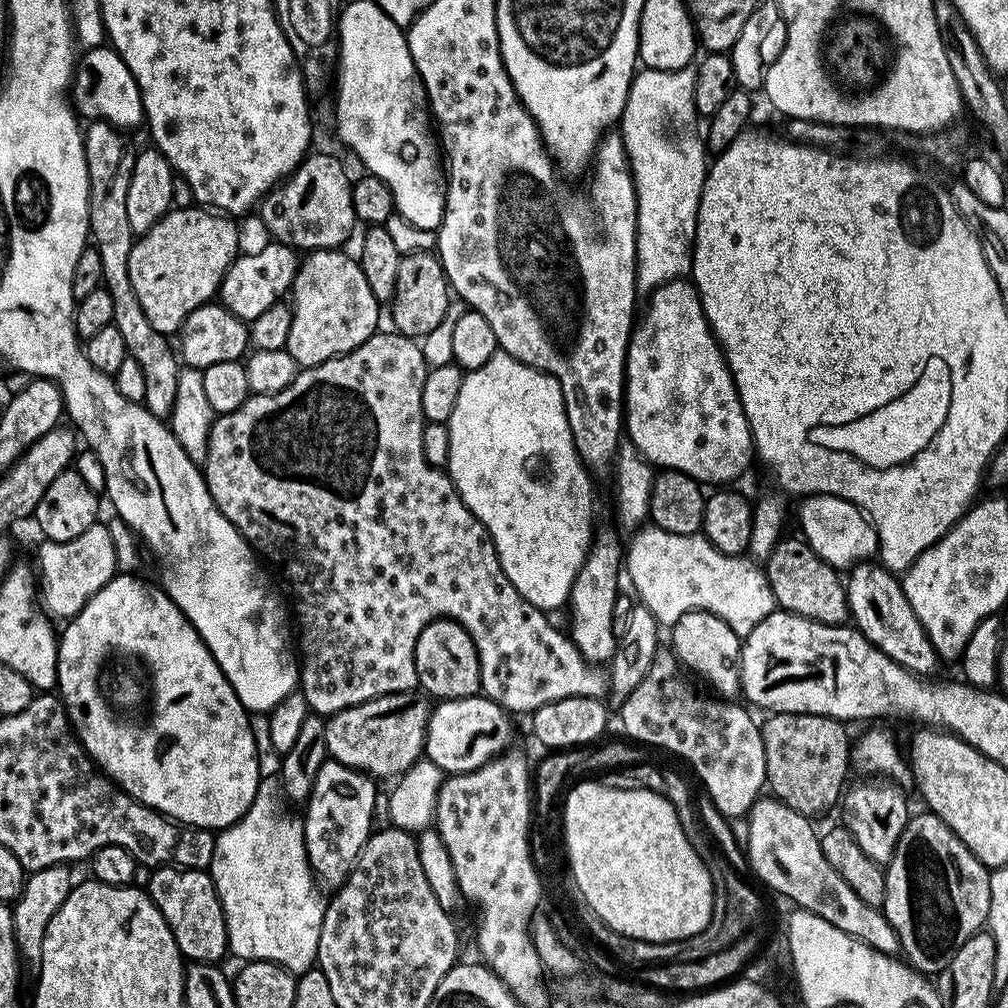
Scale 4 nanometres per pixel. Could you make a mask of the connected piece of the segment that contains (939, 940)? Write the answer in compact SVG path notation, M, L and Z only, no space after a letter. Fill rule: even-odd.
M921 810L913 815L898 838L892 860L886 866L886 898L882 905L884 917L894 926L900 939L903 959L921 974L938 974L958 954L962 942L985 927L990 910L989 869L974 858L970 849L961 842L958 834L942 822L933 812Z

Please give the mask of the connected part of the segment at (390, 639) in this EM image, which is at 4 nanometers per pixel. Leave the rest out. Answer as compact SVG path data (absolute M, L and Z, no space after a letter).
M395 330L387 331L377 331L376 335L362 342L362 346L353 352L346 352L337 359L316 364L313 368L297 371L294 382L282 390L249 395L246 403L238 410L217 415L213 419L208 439L208 458L202 464L204 481L208 484L218 510L222 510L224 517L242 533L263 559L265 556L268 560L277 560L284 567L284 576L296 595L294 624L298 629L299 687L309 709L315 715L327 718L379 696L413 691L417 687L414 650L418 634L422 634L430 622L445 618L457 620L468 631L480 651L480 687L483 695L509 714L531 714L546 706L546 702L558 702L571 696L607 697L610 689L605 669L584 660L580 651L572 645L571 639L565 633L563 636L548 621L549 613L526 602L522 594L514 590L510 578L506 578L502 570L496 547L490 534L484 530L484 524L478 522L466 502L462 502L447 471L426 462L422 448L422 430L426 423L422 396L423 383L426 382L430 367L424 360L421 345L413 337L402 336Z

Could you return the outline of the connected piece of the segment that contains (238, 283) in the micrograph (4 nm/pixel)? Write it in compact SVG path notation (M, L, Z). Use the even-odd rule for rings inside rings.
M268 242L261 252L237 255L220 283L219 303L223 304L226 310L230 310L230 314L250 322L258 318L258 314L270 310L270 306L281 303L289 295L297 267L297 253L288 245L279 242Z

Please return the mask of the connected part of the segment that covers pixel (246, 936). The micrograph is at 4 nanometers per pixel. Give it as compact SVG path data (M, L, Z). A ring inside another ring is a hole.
M261 779L254 794L254 802L250 802L246 814L242 814L239 822L231 824L216 836L210 875L220 905L224 907L228 952L236 955L240 962L272 960L289 972L299 974L316 964L326 896L323 896L325 893L318 887L318 881L312 875L304 841L304 821L299 815L291 816L287 806L289 807L279 779Z

